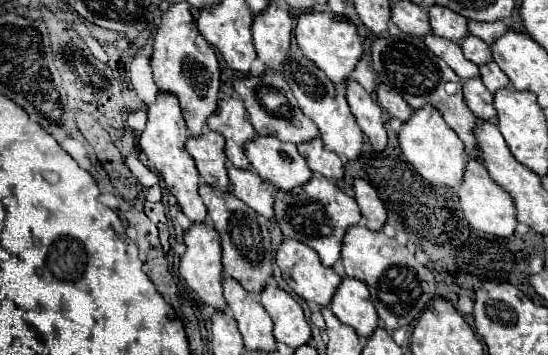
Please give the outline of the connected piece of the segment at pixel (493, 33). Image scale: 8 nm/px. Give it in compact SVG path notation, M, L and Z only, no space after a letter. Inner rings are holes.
M469 22L469 32L477 38L485 40L487 44L493 44L499 36L503 36L509 30L505 22Z

